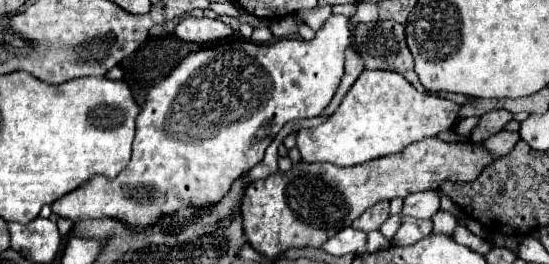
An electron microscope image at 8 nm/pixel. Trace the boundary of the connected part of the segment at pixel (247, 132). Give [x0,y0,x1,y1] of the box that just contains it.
[51,16,349,232]

